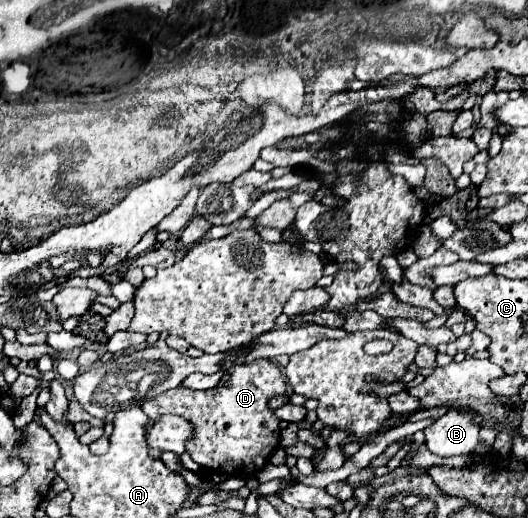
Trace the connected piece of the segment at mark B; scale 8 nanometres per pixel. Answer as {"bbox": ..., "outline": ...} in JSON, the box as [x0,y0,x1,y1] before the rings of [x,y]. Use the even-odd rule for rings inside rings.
{"bbox":[423,409,479,457],"outline":[[[449,409],[443,417],[423,429],[425,445],[439,457],[465,457],[479,443],[479,423],[461,409]]]}

